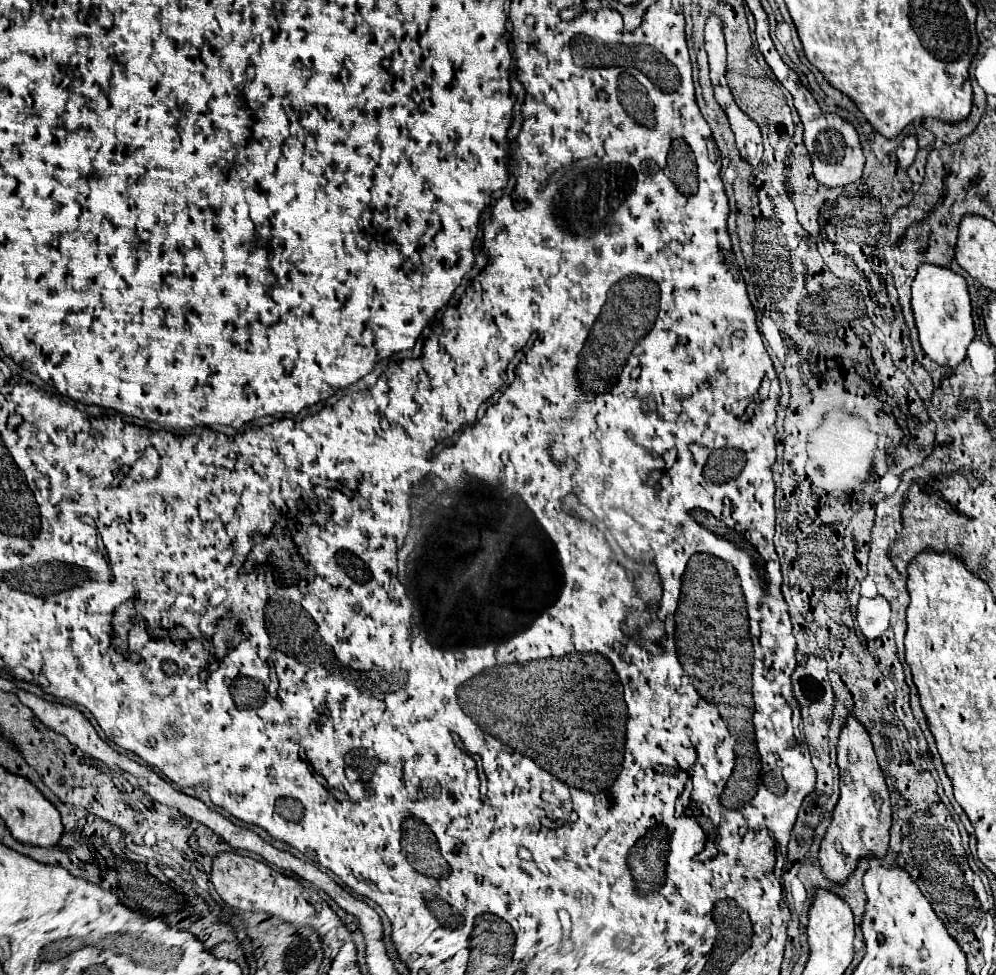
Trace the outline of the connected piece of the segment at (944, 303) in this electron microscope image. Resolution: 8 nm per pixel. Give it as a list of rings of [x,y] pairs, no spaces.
[[[922,263],[912,281],[912,309],[920,333],[920,345],[926,355],[936,363],[948,367],[962,363],[966,359],[966,347],[976,335],[966,279],[946,267]]]

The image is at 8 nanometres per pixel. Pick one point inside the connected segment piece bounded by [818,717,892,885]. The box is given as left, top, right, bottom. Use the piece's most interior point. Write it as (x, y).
(862, 818)

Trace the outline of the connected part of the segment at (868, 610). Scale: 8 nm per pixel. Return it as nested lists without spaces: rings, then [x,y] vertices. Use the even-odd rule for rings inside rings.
[[[882,595],[872,599],[860,597],[856,607],[856,623],[868,641],[878,639],[890,627],[890,605]]]

